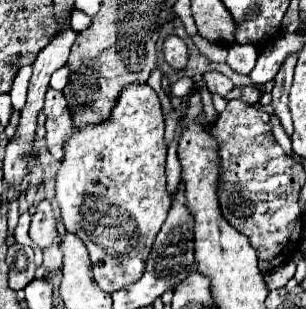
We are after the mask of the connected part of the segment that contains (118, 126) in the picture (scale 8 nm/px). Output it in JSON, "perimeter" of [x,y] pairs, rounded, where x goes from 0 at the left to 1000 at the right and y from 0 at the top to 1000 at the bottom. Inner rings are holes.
{"perimeter":[[[428,275],[402,288],[350,398],[245,417],[212,463],[212,515],[199,521],[180,605],[199,709],[212,741],[278,786],[304,845],[310,909],[350,948],[376,948],[467,890],[474,838],[559,670],[559,631],[546,625],[539,586],[546,469],[533,430],[539,398],[513,301],[487,275]]]}

